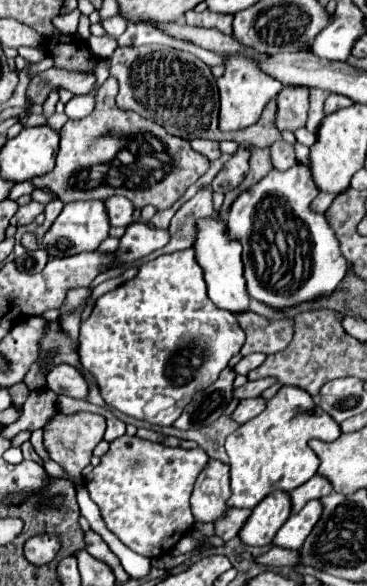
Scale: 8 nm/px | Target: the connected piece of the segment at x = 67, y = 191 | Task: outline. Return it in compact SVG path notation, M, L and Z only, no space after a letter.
M110 76L96 92L96 108L90 116L82 120L68 120L60 130L60 150L56 156L56 166L44 176L32 178L34 188L48 188L64 204L74 200L106 200L110 196L126 196L136 208L152 204L156 210L170 208L186 190L192 186L206 170L208 160L190 148L190 142L170 136L162 126L142 118L136 112L120 110L116 106L118 82Z

